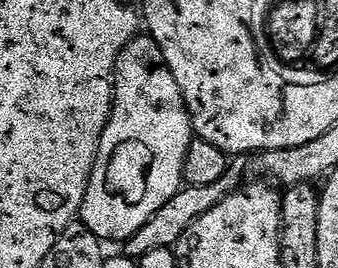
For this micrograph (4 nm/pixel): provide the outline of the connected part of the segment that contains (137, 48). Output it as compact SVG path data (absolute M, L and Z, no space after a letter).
M137 35L117 59L113 75L113 109L103 130L93 173L81 203L80 223L85 224L87 230L91 230L91 234L95 234L103 242L130 240L156 212L163 210L163 206L167 206L167 202L171 202L171 198L175 198L175 194L181 191L183 162L194 138L193 123L189 120L189 111L183 102L179 82L175 82L175 74L171 74L163 58L163 50L159 50L152 36Z

